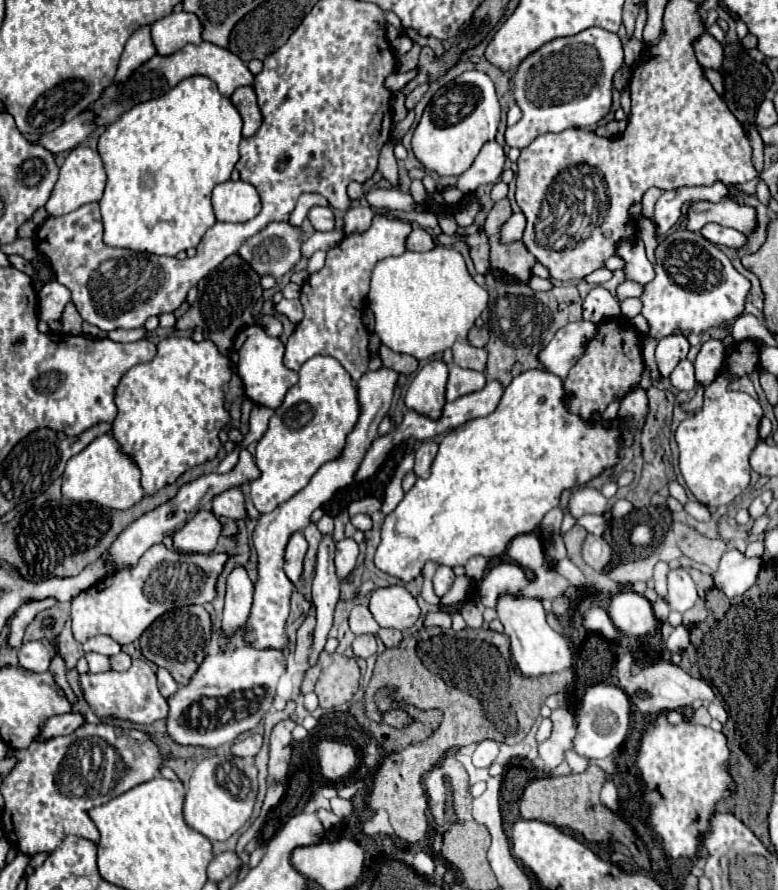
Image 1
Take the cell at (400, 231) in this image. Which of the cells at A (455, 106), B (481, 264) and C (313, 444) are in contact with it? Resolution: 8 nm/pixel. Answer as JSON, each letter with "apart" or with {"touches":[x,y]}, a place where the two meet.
{"A":"apart","B":"apart","C":{"touches":[333,358]}}

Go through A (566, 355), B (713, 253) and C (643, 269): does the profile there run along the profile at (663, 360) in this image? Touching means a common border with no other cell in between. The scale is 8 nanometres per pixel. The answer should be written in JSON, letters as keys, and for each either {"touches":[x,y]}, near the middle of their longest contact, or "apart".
{"A":"apart","B":{"touches":[673,334]},"C":"apart"}

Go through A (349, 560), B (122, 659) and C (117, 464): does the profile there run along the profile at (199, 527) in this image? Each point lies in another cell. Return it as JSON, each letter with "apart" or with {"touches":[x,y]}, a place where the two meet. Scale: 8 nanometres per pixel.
{"A":"apart","B":"apart","C":"apart"}

